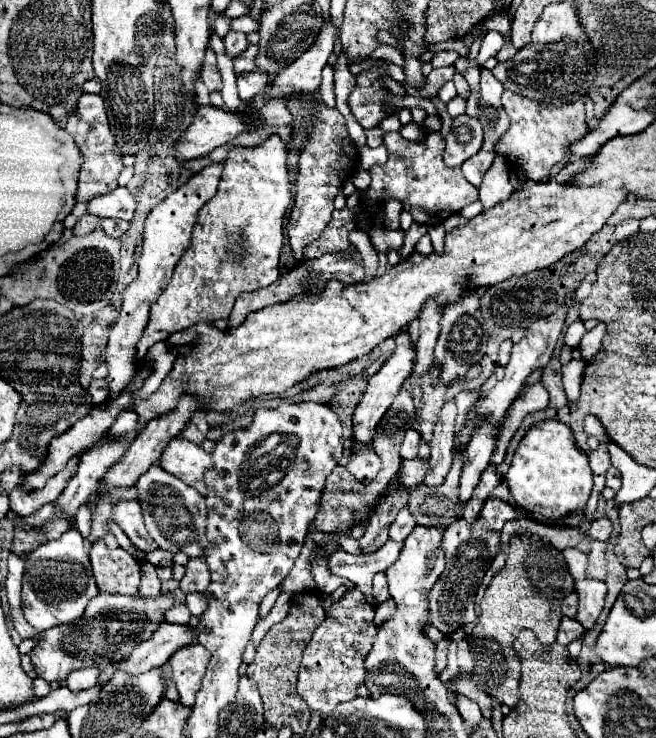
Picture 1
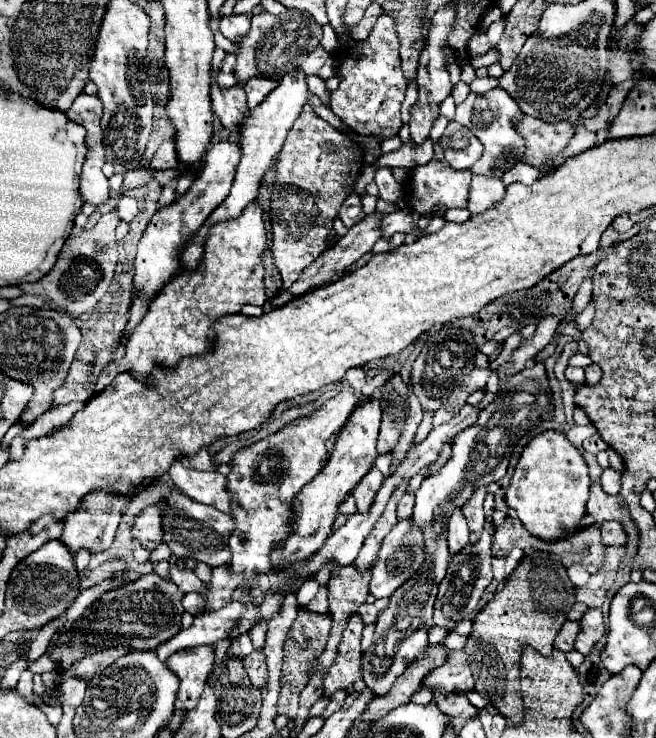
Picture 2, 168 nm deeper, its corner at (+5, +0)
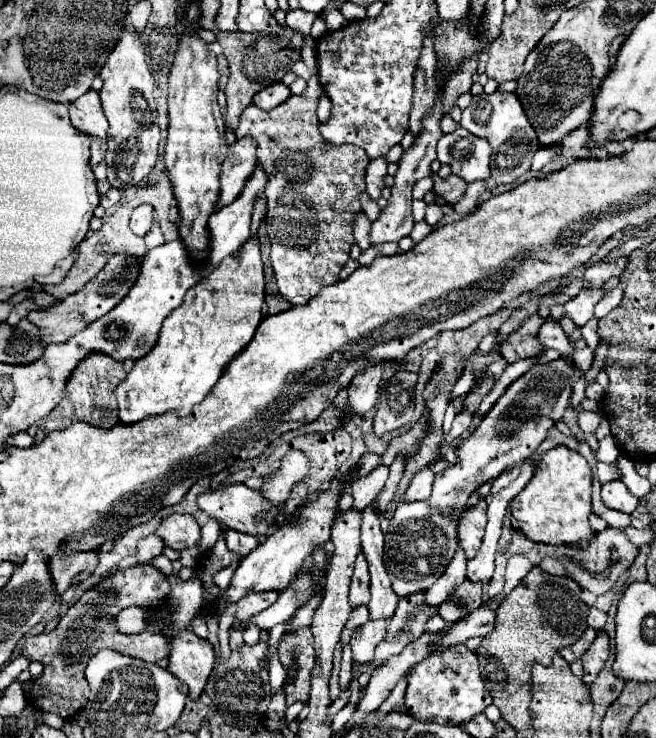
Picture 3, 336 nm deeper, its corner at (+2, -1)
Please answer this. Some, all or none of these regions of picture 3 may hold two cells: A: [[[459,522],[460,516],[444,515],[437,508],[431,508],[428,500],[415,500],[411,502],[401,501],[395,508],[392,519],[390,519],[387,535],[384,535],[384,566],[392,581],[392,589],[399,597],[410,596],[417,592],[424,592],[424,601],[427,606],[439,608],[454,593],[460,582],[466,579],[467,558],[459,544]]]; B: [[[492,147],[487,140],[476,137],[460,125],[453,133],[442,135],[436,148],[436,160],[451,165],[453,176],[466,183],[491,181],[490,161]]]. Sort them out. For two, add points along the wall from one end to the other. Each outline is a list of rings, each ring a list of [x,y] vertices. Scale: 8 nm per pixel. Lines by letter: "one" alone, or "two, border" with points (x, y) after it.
A: two, border (457, 547), (442, 574), (423, 591)
B: one

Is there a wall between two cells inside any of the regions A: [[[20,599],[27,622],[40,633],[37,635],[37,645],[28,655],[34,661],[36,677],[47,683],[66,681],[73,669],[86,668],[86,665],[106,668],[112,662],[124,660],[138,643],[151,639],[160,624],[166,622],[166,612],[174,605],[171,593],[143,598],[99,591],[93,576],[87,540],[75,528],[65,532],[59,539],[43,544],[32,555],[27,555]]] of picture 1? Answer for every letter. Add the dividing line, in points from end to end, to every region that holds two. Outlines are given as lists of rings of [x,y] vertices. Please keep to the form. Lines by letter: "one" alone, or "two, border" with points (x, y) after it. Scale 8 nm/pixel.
A: two, border (100, 591), (86, 604), (84, 611), (79, 617), (39, 632)

